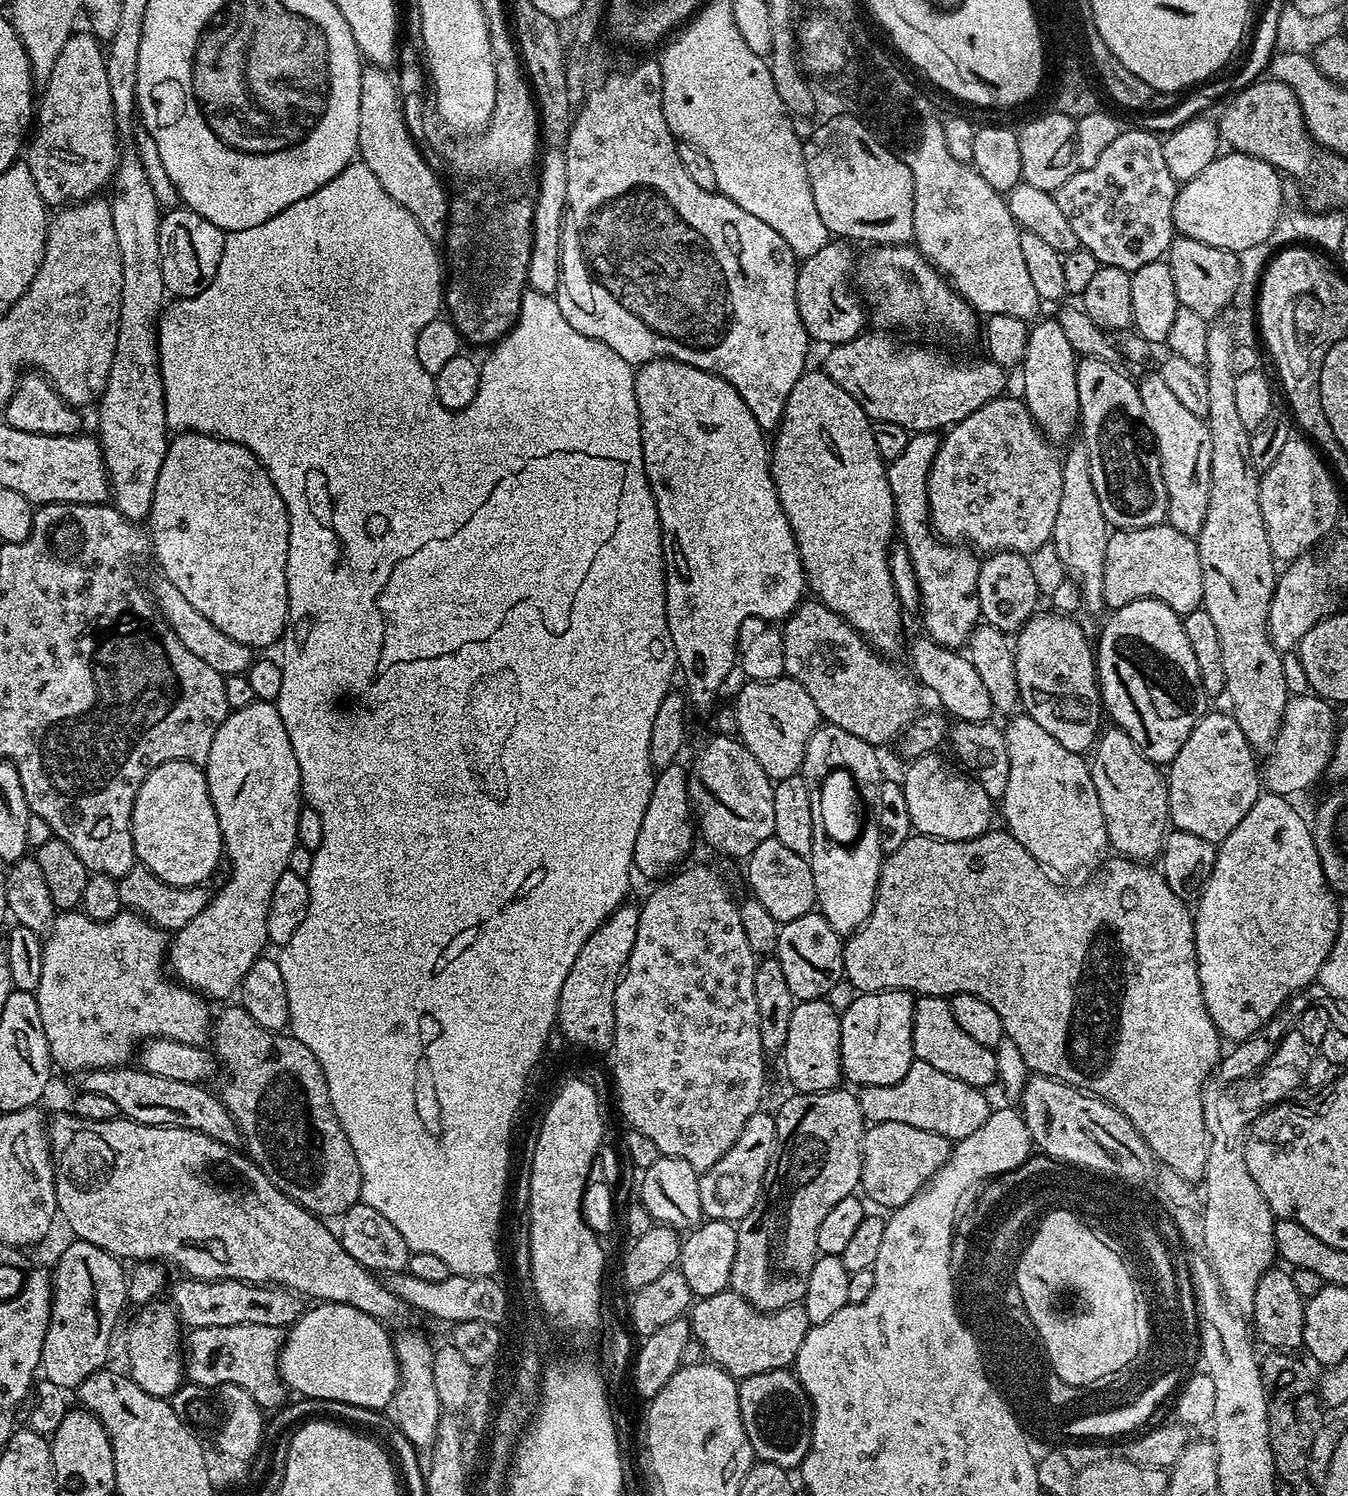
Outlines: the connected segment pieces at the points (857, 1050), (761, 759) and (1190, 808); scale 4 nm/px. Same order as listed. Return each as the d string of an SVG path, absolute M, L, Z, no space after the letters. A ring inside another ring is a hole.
M892 988L889 992L866 992L855 997L848 1004L848 1009L843 1009L840 1018L840 1071L843 1079L853 1080L856 1086L890 1086L894 1082L898 1082L906 1074L906 1070L910 1070L914 1059L912 1054L912 1023L914 1022L914 1006L916 1001L913 993L905 992L903 988Z
M787 678L766 682L754 680L745 685L734 701L738 739L750 750L750 754L754 754L758 766L766 770L772 781L797 775L803 766L807 743L822 724L814 698L810 698L810 694L806 694L798 682Z
M1215 710L1205 712L1168 766L1171 825L1177 831L1195 834L1198 838L1213 842L1225 840L1262 795L1262 776L1255 755L1246 734L1242 734L1242 726L1238 726L1231 714Z

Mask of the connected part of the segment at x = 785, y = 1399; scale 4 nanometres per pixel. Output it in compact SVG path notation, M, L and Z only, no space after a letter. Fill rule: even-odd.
M779 1368L743 1377L738 1384L738 1410L757 1461L799 1469L812 1441L812 1403L795 1371Z

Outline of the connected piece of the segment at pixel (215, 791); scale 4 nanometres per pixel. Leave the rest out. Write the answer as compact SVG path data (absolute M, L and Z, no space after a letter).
M256 700L229 711L226 722L222 722L222 726L218 726L218 734L214 734L214 742L210 742L210 758L202 767L208 779L210 798L214 802L214 814L218 814L218 826L222 830L226 864L232 869L228 872L228 881L217 890L216 896L214 892L209 899L206 910L190 918L190 922L186 922L186 926L179 928L171 937L166 960L171 975L183 987L215 1001L224 1000L239 989L242 978L246 978L246 970L261 959L263 952L260 951L268 944L266 918L270 898L278 878L288 871L290 854L298 847L296 835L302 789L298 758L294 758L290 734L286 734L286 726L282 726L275 703L266 700Z

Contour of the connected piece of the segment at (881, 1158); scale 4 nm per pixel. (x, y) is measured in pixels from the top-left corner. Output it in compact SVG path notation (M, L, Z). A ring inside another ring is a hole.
M882 1122L865 1127L860 1149L860 1188L863 1195L887 1210L895 1210L910 1202L910 1198L914 1198L914 1194L918 1194L933 1174L948 1161L950 1142L938 1134L930 1134L930 1130L918 1130L902 1122Z

